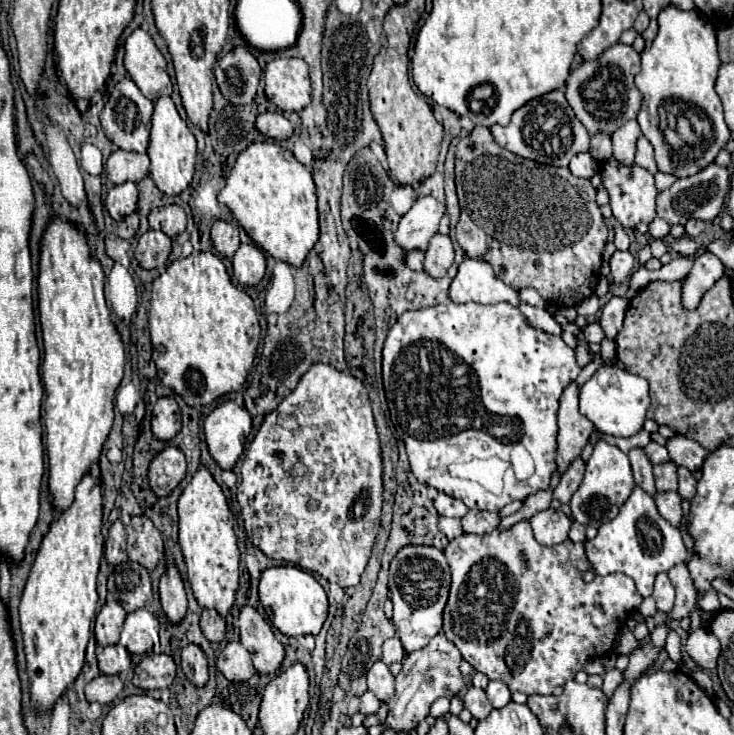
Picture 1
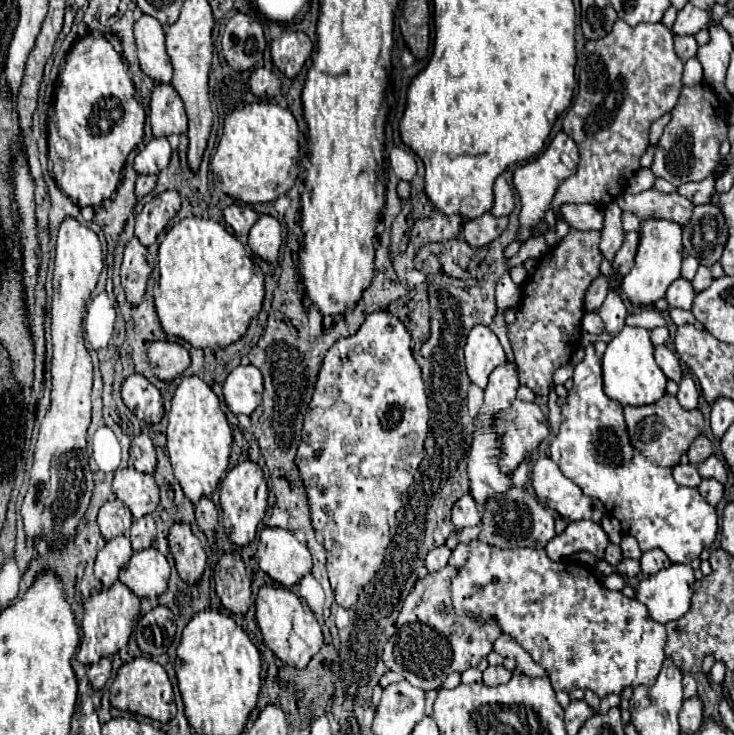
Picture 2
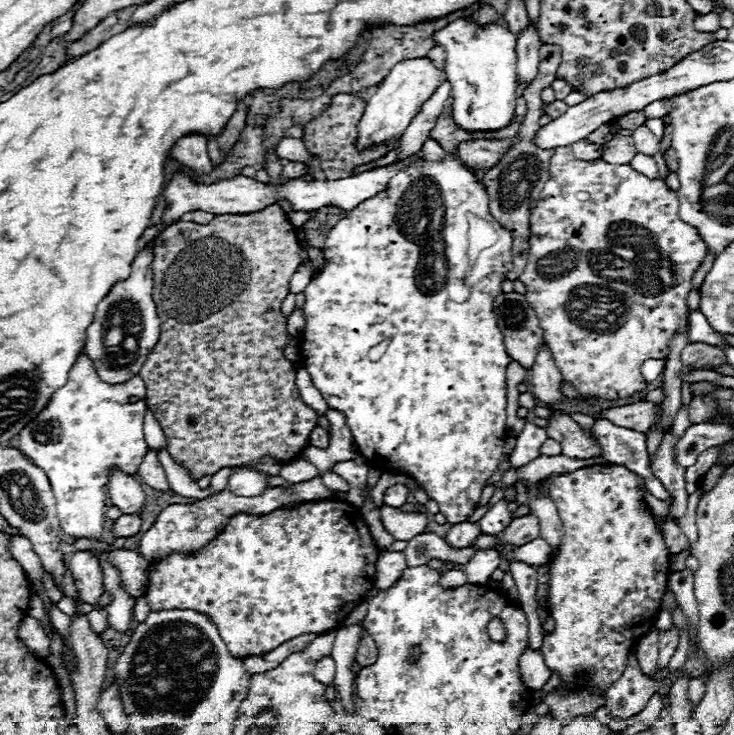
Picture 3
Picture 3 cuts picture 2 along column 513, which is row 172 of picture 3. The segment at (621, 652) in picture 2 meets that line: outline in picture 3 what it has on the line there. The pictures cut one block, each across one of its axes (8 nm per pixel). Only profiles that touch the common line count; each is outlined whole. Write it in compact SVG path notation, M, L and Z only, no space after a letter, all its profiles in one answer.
M560 146L550 162L550 178L540 194L540 200L536 208L530 214L530 254L528 254L528 264L522 274L522 282L526 284L528 292L524 294L534 312L538 314L540 326L544 330L544 338L548 342L548 348L554 356L556 366L562 370L562 376L566 382L574 384L586 398L578 400L614 400L614 398L626 398L632 396L634 392L642 392L646 388L646 382L640 376L640 364L644 360L660 360L666 358L668 354L668 344L674 332L684 326L684 314L686 314L686 294L690 290L690 282L698 266L702 264L706 256L706 244L700 240L698 230L686 222L680 220L678 216L678 196L674 190L666 186L662 180L650 180L642 176L640 172L632 170L630 164L608 164L604 160L592 160L592 162L582 162L576 160L572 154L570 146Z

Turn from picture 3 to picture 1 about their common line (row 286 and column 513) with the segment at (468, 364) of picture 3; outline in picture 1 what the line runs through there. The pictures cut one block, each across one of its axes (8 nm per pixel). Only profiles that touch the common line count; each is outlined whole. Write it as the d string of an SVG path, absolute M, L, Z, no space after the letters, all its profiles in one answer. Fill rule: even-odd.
M446 302L406 312L390 328L382 350L382 382L388 412L406 446L412 474L420 484L454 496L468 508L488 512L498 512L502 506L524 500L550 486L552 472L556 470L558 402L564 388L578 378L580 370L574 350L566 346L562 336L552 336L530 326L522 312L506 302L496 306ZM514 444L522 444L530 450L536 462L536 472L528 480L518 480L512 472L508 456ZM492 458L500 468L494 466L490 468L492 472L486 474L470 474L468 468L450 468L452 464Z

